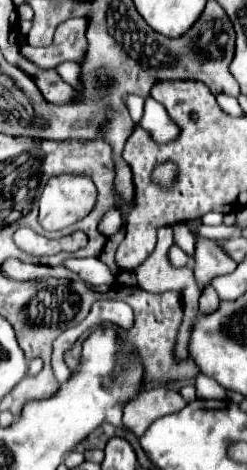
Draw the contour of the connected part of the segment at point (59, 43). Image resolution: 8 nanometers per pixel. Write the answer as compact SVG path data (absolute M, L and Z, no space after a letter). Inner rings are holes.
M69 19L61 23L55 31L55 39L49 47L29 47L25 45L21 51L27 59L37 63L39 67L57 67L65 61L83 63L87 51L87 19Z

